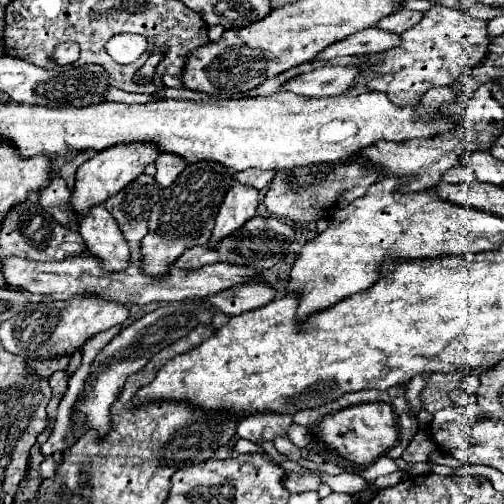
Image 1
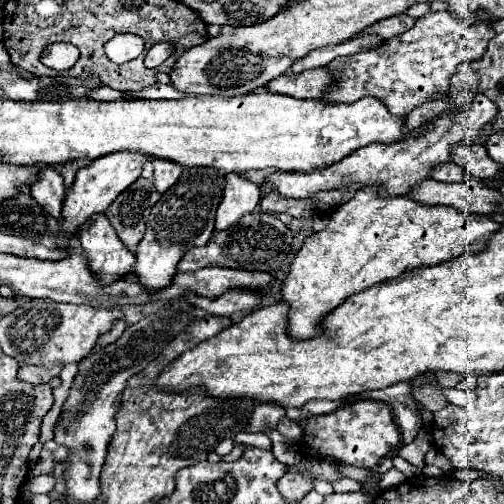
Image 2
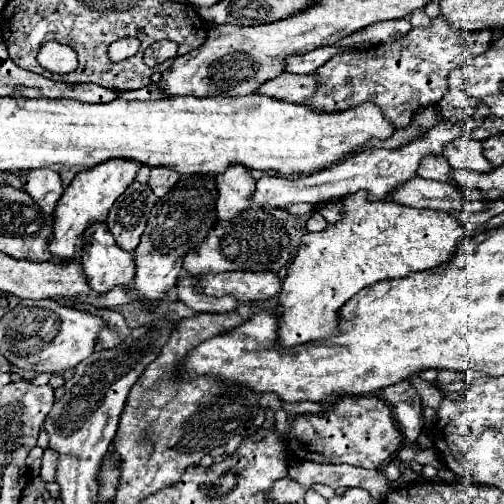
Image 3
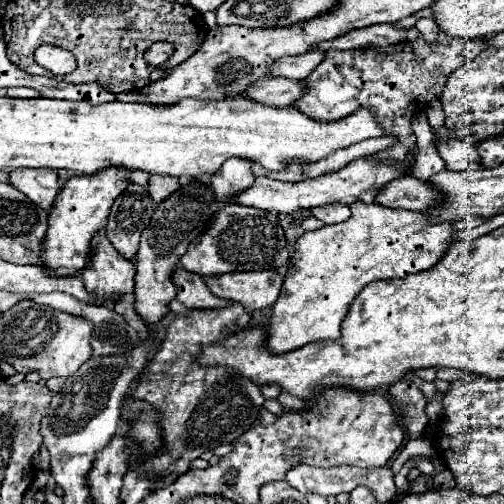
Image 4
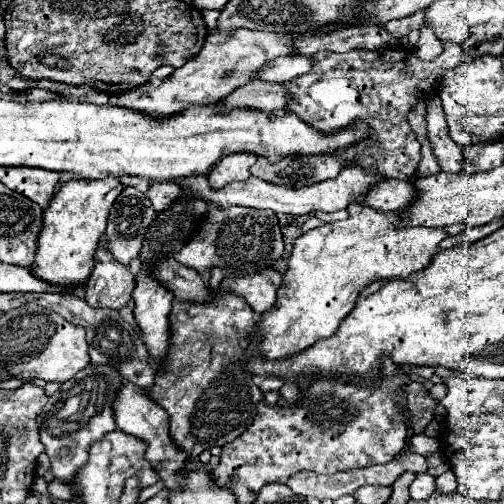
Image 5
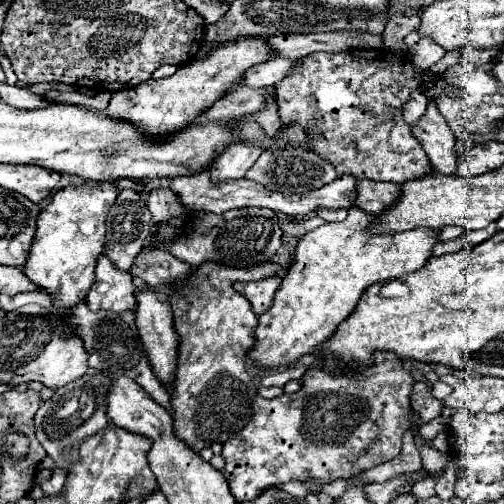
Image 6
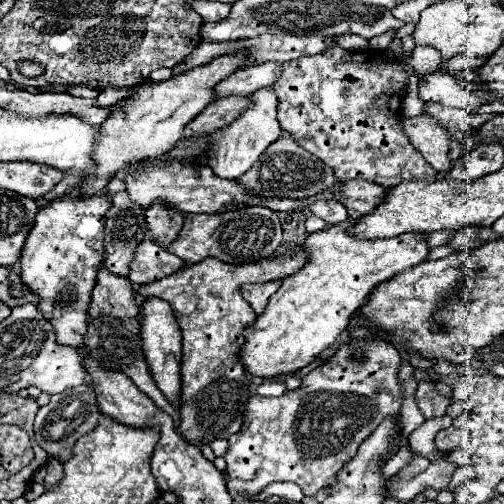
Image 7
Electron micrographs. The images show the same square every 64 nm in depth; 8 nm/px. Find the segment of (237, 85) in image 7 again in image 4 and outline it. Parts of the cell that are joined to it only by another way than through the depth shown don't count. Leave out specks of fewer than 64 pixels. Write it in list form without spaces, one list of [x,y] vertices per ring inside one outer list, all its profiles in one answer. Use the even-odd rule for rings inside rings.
[[[306,52],[300,56],[284,56],[280,60],[276,60],[276,64],[272,64],[270,68],[270,76],[276,78],[288,78],[288,80],[304,80],[318,64],[320,60],[324,60],[324,52]]]

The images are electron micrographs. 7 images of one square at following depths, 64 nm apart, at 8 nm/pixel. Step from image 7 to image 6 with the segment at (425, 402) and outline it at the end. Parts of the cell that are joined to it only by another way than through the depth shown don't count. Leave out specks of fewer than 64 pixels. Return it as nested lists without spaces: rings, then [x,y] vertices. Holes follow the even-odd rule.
[[[416,382],[412,396],[410,396],[410,404],[412,408],[420,414],[420,424],[434,420],[436,416],[440,416],[444,402],[432,396],[432,388],[426,382]]]

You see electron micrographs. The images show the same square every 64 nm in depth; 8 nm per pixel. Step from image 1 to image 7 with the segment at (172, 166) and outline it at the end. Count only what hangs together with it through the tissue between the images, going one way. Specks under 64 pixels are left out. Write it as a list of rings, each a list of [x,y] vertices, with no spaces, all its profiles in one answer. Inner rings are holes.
[[[154,204],[152,208],[146,210],[148,234],[162,248],[168,248],[176,240],[178,232],[182,230],[182,222],[184,222],[184,216],[180,212],[176,212],[176,210],[172,212],[164,204]]]

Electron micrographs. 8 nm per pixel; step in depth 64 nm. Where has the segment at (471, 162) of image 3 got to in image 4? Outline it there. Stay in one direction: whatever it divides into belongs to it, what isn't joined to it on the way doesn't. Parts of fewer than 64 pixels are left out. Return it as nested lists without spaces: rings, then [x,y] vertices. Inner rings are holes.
[[[440,138],[438,140],[438,154],[446,162],[448,170],[468,170],[468,168],[482,168],[478,164],[478,152],[472,144],[456,140],[456,138]]]

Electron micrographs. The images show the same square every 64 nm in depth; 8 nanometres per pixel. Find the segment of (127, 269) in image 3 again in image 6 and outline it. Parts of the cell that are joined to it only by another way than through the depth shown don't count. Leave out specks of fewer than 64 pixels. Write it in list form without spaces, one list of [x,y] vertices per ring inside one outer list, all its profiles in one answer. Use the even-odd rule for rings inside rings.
[[[104,254],[98,258],[96,282],[88,292],[88,308],[92,312],[112,310],[118,314],[136,308],[132,276],[112,268],[112,262]]]

